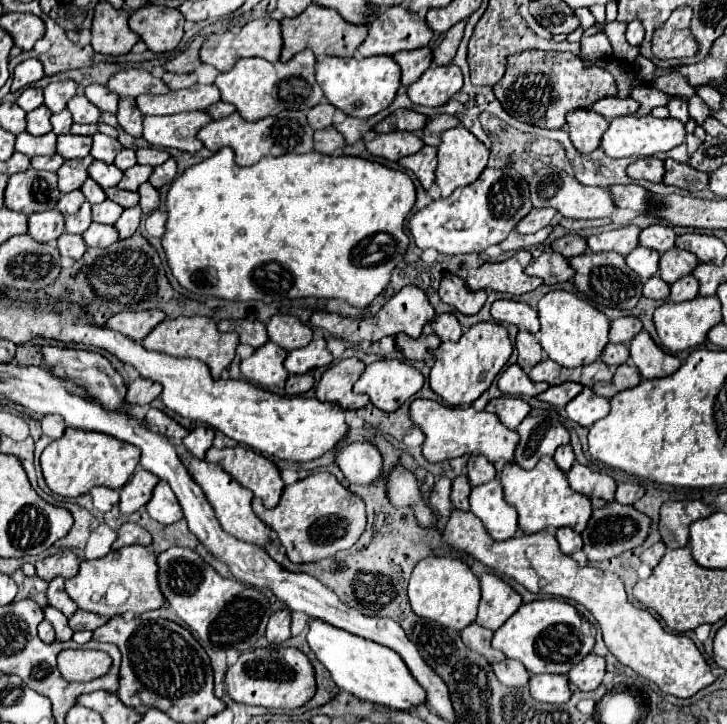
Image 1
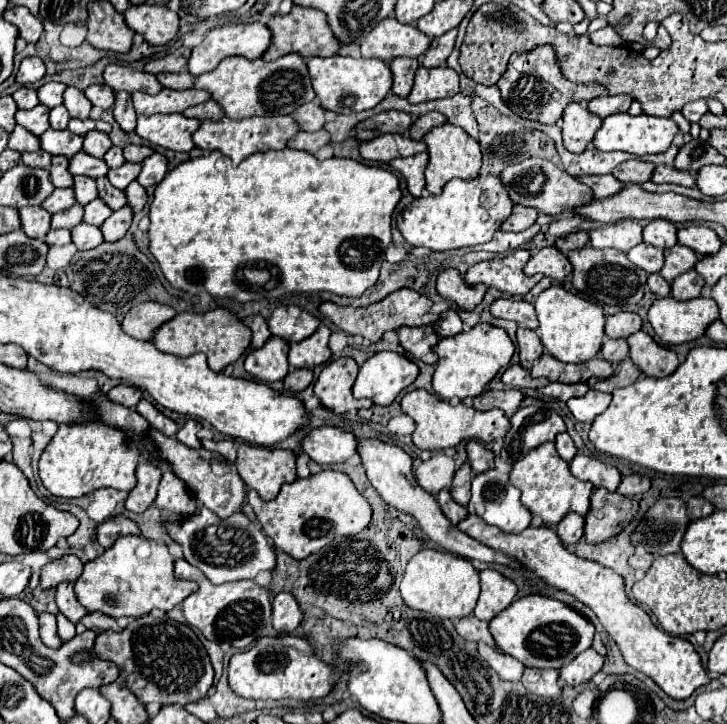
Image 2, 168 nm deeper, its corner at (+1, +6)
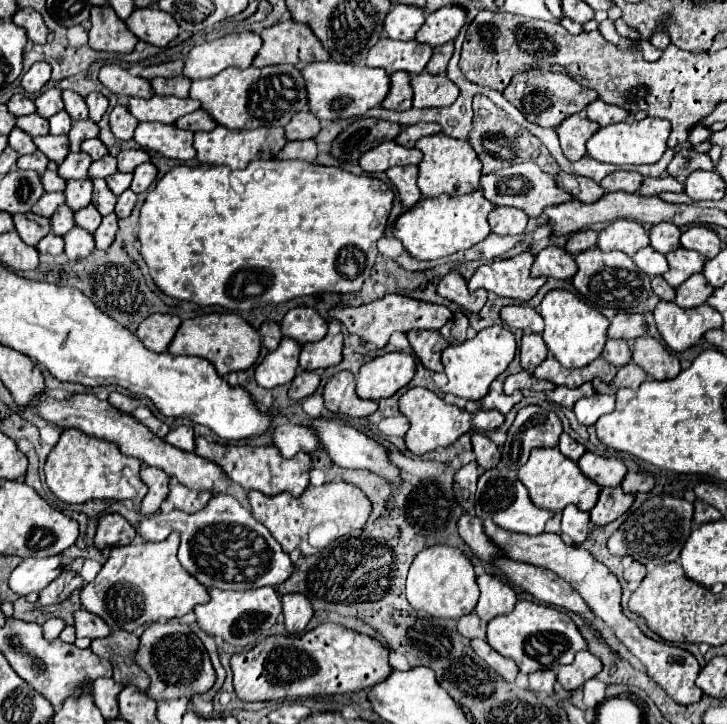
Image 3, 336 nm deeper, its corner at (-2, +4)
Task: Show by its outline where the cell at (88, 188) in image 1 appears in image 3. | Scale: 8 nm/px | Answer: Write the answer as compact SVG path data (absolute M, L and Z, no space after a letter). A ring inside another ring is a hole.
M69 180L65 188L65 196L67 196L65 204L71 206L73 212L77 212L91 204L91 192L93 192L91 180Z

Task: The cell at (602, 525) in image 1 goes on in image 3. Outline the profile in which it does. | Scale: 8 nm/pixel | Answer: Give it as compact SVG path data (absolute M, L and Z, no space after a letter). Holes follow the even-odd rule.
M601 488L599 500L591 510L591 522L595 526L605 526L617 520L631 508L633 500L635 498L631 494L625 494L621 488Z

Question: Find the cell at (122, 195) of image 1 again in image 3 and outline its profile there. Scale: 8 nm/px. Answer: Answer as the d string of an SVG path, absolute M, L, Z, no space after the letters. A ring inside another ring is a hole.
M95 178L93 186L95 186L93 188L93 204L97 206L97 210L103 216L111 214L113 208L115 208L115 204L117 204L117 196L109 190L109 186L107 186L107 182L103 178Z

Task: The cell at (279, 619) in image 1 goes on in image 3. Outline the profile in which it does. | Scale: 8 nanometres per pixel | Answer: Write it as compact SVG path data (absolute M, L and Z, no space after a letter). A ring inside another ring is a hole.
M285 594L283 602L283 616L285 616L285 630L287 634L297 634L305 630L313 616L311 602L303 594Z

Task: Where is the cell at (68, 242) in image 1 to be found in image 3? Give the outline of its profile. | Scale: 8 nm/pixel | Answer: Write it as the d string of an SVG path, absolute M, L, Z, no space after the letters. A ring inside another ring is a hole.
M49 232L45 238L41 238L41 242L37 244L37 250L41 254L49 252L49 254L61 254L65 248L65 240L61 236L55 236L53 232Z

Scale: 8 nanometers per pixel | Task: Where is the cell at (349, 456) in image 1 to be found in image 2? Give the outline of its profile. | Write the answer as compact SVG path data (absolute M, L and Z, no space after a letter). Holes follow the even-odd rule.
M334 426L310 428L302 438L302 452L316 464L338 464L356 456L356 438Z

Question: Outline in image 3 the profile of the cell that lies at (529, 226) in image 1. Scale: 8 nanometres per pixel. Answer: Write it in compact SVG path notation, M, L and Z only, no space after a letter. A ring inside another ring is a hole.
M495 206L493 212L489 214L491 232L503 234L503 236L523 234L527 222L529 222L529 216L519 208L499 208L499 206Z

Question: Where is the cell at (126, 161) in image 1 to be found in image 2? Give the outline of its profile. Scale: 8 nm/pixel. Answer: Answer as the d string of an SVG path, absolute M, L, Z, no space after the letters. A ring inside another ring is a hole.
M112 146L106 154L104 154L104 162L108 164L108 168L118 168L124 164L124 156L122 156L122 148Z

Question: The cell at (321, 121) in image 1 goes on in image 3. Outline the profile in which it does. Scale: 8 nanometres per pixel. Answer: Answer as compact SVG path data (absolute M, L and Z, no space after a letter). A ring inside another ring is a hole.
M309 110L297 112L291 118L291 122L285 126L287 140L307 140L307 138L315 138L319 134L319 130L321 130L321 122Z

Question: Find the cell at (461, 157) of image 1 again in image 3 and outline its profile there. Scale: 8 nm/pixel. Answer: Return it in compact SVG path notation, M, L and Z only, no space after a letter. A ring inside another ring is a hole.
M443 132L425 136L415 144L423 152L423 160L419 164L419 190L423 196L435 198L441 194L467 194L471 190L479 188L479 178L481 178L481 160L477 158L475 150L467 140L457 140L451 136L445 136Z

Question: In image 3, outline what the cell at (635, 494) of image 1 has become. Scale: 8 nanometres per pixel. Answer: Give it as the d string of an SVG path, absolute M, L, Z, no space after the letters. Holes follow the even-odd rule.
M627 472L621 488L623 492L637 494L637 492L651 492L655 486L655 478L647 472Z

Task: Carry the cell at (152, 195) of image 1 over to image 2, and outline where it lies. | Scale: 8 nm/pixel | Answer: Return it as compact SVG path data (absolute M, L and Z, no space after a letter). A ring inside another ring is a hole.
M132 182L132 184L128 184L128 188L124 192L126 192L126 200L128 200L126 204L132 208L132 212L140 212L148 200L146 190L138 182Z

